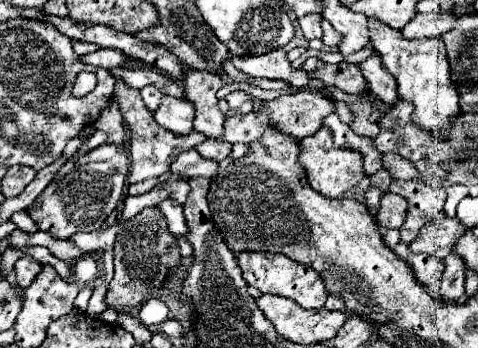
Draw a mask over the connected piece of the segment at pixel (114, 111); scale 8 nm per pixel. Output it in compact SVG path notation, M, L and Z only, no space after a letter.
M112 100L112 102L100 112L100 118L94 122L94 126L96 126L98 130L108 132L108 140L106 140L106 142L122 144L122 138L124 138L125 135L124 118L122 118L122 112L120 112L118 102Z

